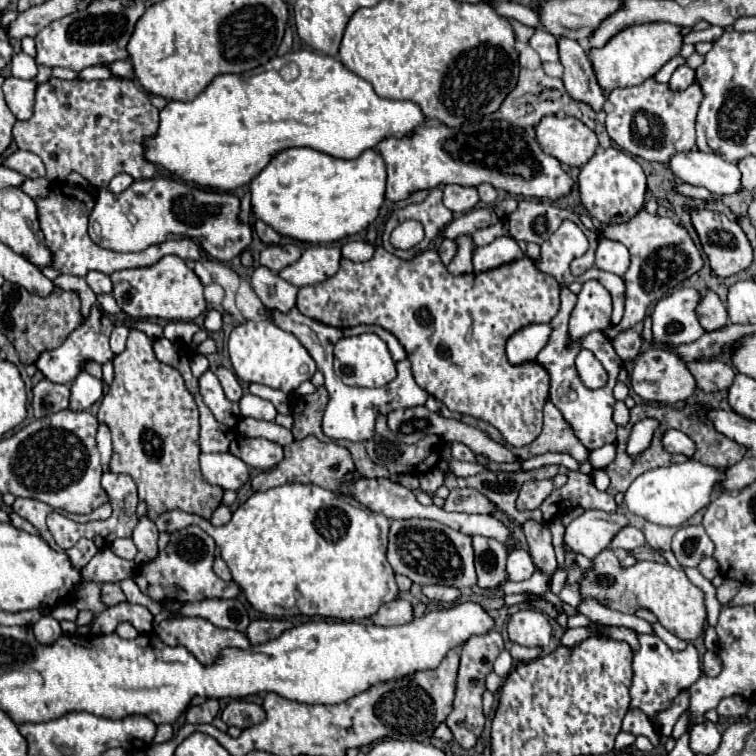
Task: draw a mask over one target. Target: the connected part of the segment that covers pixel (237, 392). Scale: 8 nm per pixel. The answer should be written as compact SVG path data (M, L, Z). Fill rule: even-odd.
M220 367L220 369L216 371L216 375L218 375L218 379L220 379L220 385L222 385L222 389L224 389L226 399L238 401L238 399L242 397L242 387L240 387L236 375L234 375L230 369L226 369L226 367Z

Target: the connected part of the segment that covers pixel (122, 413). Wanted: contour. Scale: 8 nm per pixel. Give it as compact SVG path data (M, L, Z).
M132 329L128 335L126 349L114 357L114 381L108 389L108 393L102 397L100 409L98 409L98 421L106 423L112 431L112 443L114 443L114 453L110 461L110 471L112 473L126 473L134 479L138 487L138 497L148 505L148 517L154 521L158 515L166 511L188 511L196 513L204 519L210 519L214 509L222 501L222 487L210 485L204 481L200 467L198 467L198 407L194 397L184 385L182 375L172 369L170 365L164 365L156 359L152 351L152 339L138 331Z

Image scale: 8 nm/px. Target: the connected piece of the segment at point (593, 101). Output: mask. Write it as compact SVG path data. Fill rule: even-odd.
M558 39L560 63L564 65L564 85L568 95L574 101L590 105L594 111L602 111L606 97L594 77L592 65L588 61L586 51L572 39Z

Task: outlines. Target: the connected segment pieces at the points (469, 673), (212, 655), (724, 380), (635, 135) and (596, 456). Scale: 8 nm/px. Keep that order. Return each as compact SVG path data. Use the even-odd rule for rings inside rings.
M490 631L488 635L472 637L472 639L468 639L462 645L460 669L458 669L458 685L456 685L456 699L454 699L454 711L448 715L446 725L454 733L454 741L460 747L464 747L464 749L472 749L476 745L476 739L480 737L480 733L484 729L484 721L486 721L486 717L482 713L482 695L486 691L484 679L492 671L492 663L500 655L502 649L504 649L504 643L502 643L502 637L500 637L498 631Z
M200 617L162 621L154 627L154 633L170 647L186 647L202 665L212 665L224 647L250 649L250 641L244 633L214 627L210 621Z
M702 359L702 361L690 361L688 363L698 389L706 393L716 393L724 391L732 385L734 381L734 369L726 363L720 363L716 359Z
M650 77L642 85L614 89L608 101L614 109L606 115L606 131L612 141L630 155L668 163L676 151L690 151L694 147L694 123L702 101L702 89L696 83L684 91L670 91L668 85Z
M604 445L600 449L594 449L590 453L588 461L592 463L592 467L606 467L608 463L614 461L614 457L616 457L616 447L614 445Z

